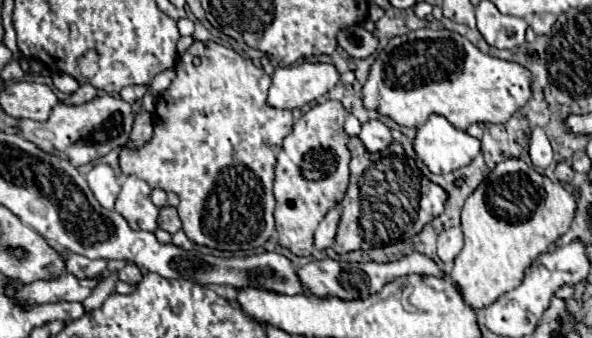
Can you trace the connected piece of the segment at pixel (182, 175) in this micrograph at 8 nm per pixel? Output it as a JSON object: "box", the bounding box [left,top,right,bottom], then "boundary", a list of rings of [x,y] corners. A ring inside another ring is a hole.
{"box":[119,41,293,253],"boundary":[[[197,41],[197,43],[193,43],[189,47],[189,51],[183,57],[179,57],[179,61],[177,61],[177,77],[173,79],[169,89],[159,95],[159,101],[157,101],[157,107],[155,107],[155,115],[153,115],[155,117],[155,137],[151,139],[151,145],[143,145],[143,149],[139,149],[139,153],[127,153],[127,149],[123,149],[121,155],[119,155],[119,165],[121,165],[121,171],[125,175],[137,175],[139,179],[147,181],[151,189],[157,187],[157,189],[163,189],[163,191],[177,193],[177,197],[179,197],[179,217],[183,221],[183,231],[197,245],[205,245],[205,247],[221,249],[221,251],[231,251],[231,253],[253,251],[253,249],[265,245],[265,241],[271,237],[271,233],[275,229],[275,221],[273,221],[273,209],[275,209],[275,197],[273,197],[275,155],[281,151],[283,139],[293,129],[293,117],[291,117],[291,111],[281,111],[281,109],[267,107],[265,99],[267,99],[269,85],[271,85],[271,77],[261,67],[255,67],[251,63],[251,59],[241,57],[237,51],[227,49],[223,45]],[[197,55],[199,55],[201,63],[195,67],[191,63],[191,59],[197,57]]]}

